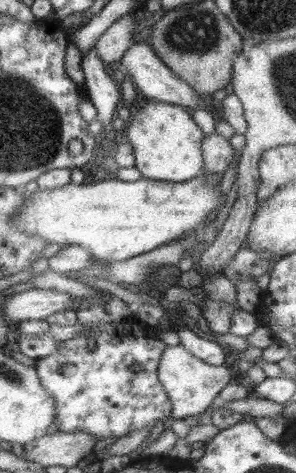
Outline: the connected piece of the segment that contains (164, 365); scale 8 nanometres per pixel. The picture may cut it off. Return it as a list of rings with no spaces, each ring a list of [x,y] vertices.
[[[178,344],[167,346],[157,367],[159,381],[172,403],[172,417],[185,420],[185,417],[199,415],[217,400],[219,391],[233,378],[230,365],[209,365],[195,357],[186,347]]]

